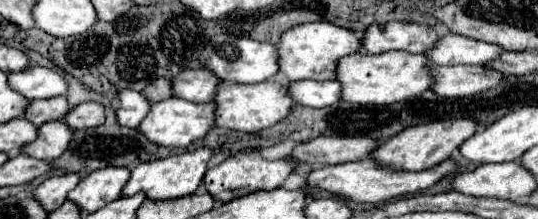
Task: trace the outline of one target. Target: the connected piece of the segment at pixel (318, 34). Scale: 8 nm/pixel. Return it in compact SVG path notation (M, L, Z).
M313 22L285 30L279 36L275 48L279 54L279 72L289 80L331 80L335 78L335 62L341 56L359 52L361 44L351 30L339 28L329 22Z

